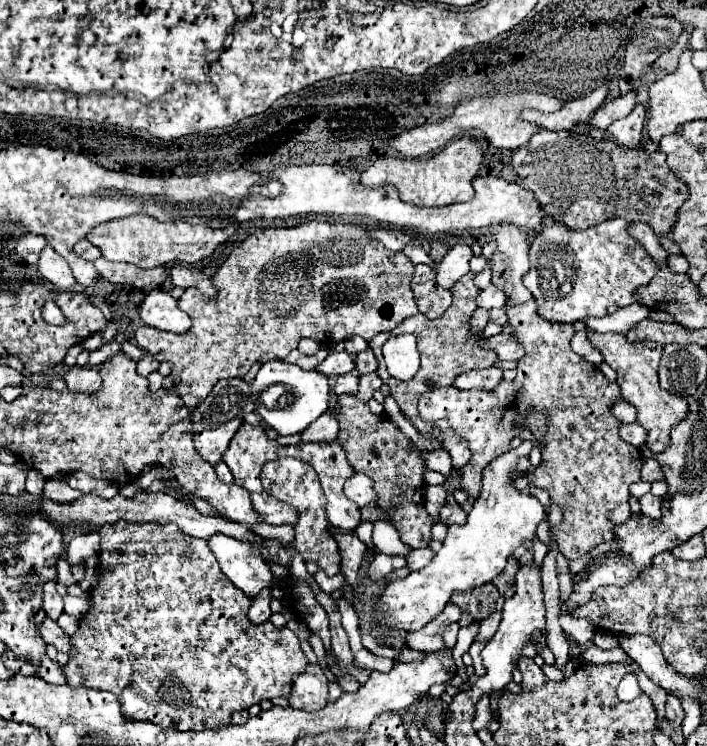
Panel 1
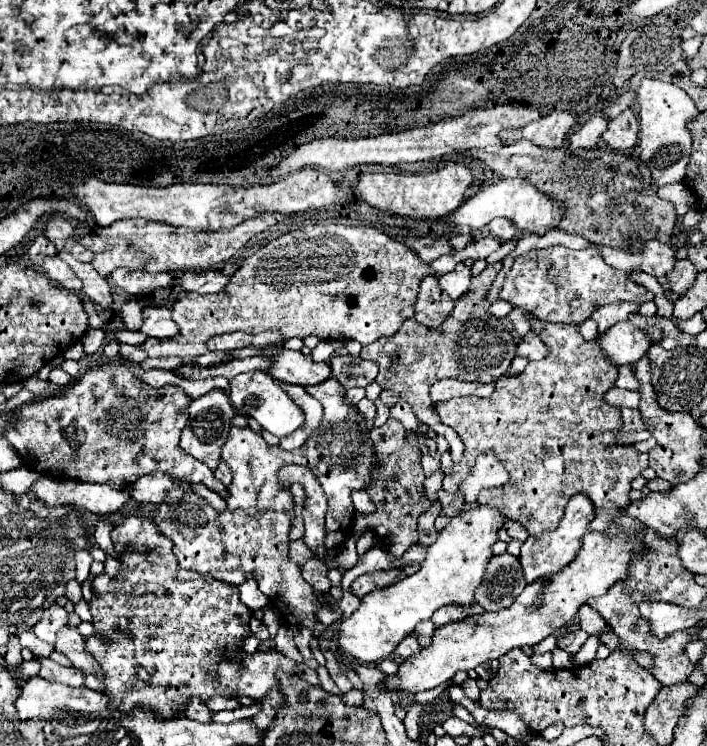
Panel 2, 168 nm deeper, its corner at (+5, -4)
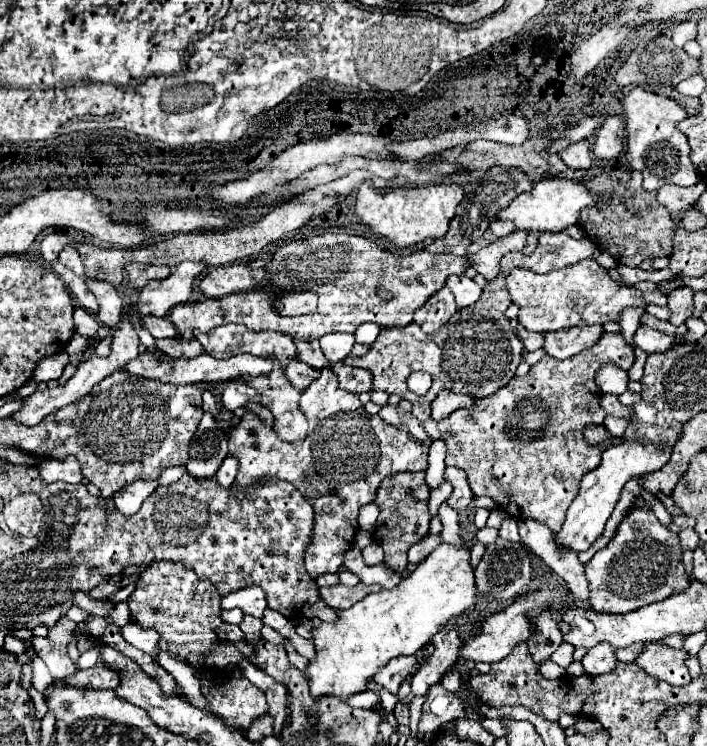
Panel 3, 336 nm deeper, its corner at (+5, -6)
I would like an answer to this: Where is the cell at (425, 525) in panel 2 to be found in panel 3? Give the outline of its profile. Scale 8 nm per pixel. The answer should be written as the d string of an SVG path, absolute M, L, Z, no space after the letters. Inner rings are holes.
M445 480L441 486L431 490L431 498L429 498L429 512L435 516L437 508L451 496L451 484Z

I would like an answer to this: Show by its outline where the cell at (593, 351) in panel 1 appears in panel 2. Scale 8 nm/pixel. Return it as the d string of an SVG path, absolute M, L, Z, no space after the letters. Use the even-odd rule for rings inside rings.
M629 320L619 322L607 332L599 334L597 342L603 356L617 366L637 362L651 346L649 338L641 330L637 330Z

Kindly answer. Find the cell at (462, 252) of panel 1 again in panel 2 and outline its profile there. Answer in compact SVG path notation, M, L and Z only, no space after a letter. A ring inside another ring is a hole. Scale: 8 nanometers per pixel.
M459 262L455 266L455 270L451 270L449 274L439 278L439 286L443 292L447 292L453 300L457 300L461 294L465 294L465 288L469 288L469 280L471 280L471 270L469 266L465 266L463 262Z

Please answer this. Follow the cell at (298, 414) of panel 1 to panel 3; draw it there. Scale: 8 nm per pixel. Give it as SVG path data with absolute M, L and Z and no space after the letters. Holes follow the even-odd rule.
M229 382L221 394L221 404L225 406L225 410L235 410L235 408L241 408L245 406L247 402L253 400L257 392L253 392L253 388L249 388L247 384L241 384L241 382Z

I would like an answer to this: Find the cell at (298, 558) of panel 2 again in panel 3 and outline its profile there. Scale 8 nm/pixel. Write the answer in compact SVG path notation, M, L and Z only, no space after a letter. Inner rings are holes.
M329 368L321 370L321 376L301 398L301 406L305 406L307 400L309 432L299 442L283 442L275 430L265 426L261 416L251 410L247 410L243 418L233 417L231 427L235 428L229 438L229 454L239 460L239 472L231 488L247 488L259 478L277 478L299 486L299 492L309 500L315 513L313 538L304 563L307 572L317 578L325 572L339 572L343 566L343 556L353 548L359 528L359 508L375 500L379 482L395 472L425 470L433 440L417 442L407 428L391 426L383 422L379 414L367 414L359 396L341 390L335 372Z

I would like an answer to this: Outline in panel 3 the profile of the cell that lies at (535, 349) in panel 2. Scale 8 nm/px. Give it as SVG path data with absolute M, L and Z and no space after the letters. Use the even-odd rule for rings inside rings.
M571 326L559 332L545 334L545 350L553 358L571 358L577 352L583 352L585 348L591 348L597 344L597 340L603 334L603 326Z

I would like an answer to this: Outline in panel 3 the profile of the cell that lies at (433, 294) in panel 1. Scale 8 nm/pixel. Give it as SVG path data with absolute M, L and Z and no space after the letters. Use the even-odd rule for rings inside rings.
M441 288L437 294L433 294L417 312L415 312L415 324L421 326L427 334L439 330L443 324L449 322L449 318L457 312L457 304L453 300L453 294L449 288Z

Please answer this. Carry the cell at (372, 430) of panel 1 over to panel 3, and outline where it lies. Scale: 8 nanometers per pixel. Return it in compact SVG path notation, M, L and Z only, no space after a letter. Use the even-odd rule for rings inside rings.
M401 472L387 476L381 480L381 486L377 490L375 504L379 506L379 518L375 528L375 540L385 552L385 564L397 572L407 570L407 550L411 544L419 542L429 532L431 514L427 508L429 502L429 486L425 482L425 472Z

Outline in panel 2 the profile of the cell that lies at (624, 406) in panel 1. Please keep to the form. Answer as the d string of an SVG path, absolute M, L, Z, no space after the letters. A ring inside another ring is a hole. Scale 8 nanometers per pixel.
M611 388L605 396L605 404L615 406L615 408L639 408L639 394L633 390L623 390L623 388Z

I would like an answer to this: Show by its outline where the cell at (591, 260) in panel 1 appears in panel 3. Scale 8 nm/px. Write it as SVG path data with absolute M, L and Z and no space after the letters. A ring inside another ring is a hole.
M593 258L577 262L573 266L553 270L547 274L535 274L525 268L515 268L507 276L507 286L511 300L521 308L519 310L519 324L529 332L555 332L567 326L591 326L591 324L605 324L617 322L619 314L629 306L659 304L667 306L667 296L651 296L639 292L637 288L619 286L619 282L607 276L607 270L597 264Z

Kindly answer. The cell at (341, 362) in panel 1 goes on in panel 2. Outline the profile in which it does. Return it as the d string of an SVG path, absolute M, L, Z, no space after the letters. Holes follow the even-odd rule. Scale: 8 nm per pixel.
M281 350L275 366L269 368L269 372L281 382L301 386L319 384L331 378L331 366L327 362L315 362L311 356L303 356L301 352L293 350Z

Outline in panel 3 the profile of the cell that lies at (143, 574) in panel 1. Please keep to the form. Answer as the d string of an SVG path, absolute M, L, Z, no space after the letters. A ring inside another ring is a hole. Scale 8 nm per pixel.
M173 562L151 564L141 572L135 592L129 596L129 610L137 618L137 626L155 628L169 642L169 654L185 660L189 652L209 652L219 640L215 628L221 626L221 594L209 580L199 580L193 570Z

